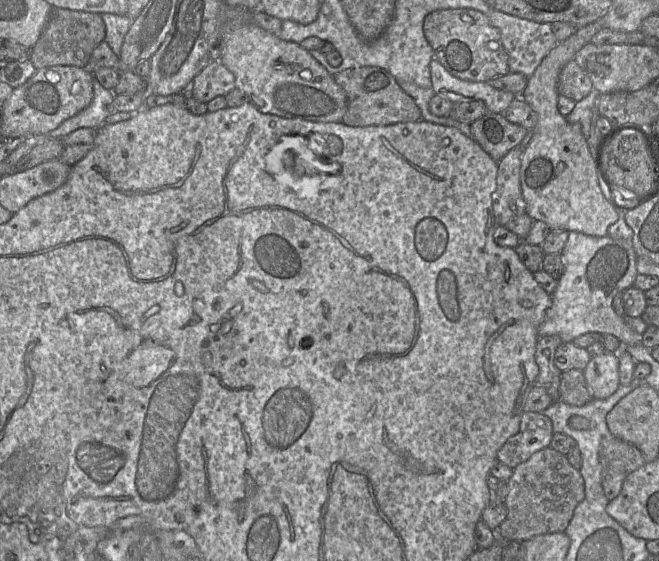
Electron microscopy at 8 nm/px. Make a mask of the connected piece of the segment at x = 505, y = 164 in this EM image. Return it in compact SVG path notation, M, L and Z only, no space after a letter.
M516 146L498 161L497 187L492 194L493 215L498 225L505 226L516 216L526 214L522 195L520 167L525 147Z

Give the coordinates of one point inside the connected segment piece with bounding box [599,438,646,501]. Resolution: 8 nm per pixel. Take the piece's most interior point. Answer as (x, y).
(618, 459)

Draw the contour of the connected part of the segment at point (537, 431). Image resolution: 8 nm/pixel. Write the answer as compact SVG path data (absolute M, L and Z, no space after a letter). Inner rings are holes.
M524 412L519 432L510 437L498 451L498 463L514 469L535 452L549 447L553 435L550 418L538 412Z

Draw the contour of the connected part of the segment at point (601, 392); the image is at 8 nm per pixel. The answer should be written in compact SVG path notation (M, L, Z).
M618 353L591 357L583 374L593 399L606 399L620 386Z

